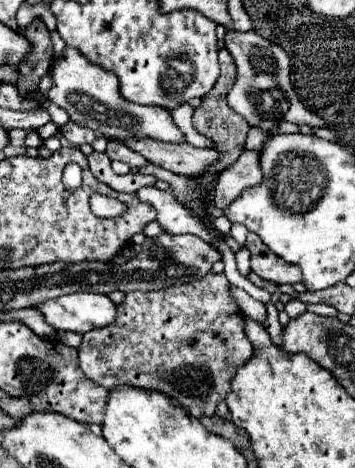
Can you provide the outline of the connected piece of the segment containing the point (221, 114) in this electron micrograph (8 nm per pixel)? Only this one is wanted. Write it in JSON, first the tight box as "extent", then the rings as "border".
{"extent":[192,49,248,173],"border":[[[222,49],[218,53],[218,57],[220,57],[220,69],[222,69],[220,77],[214,83],[212,91],[202,97],[202,105],[194,111],[194,119],[192,119],[194,129],[198,133],[206,135],[208,139],[216,141],[216,149],[220,151],[220,157],[224,157],[224,161],[220,161],[220,169],[216,169],[216,173],[220,173],[224,167],[230,167],[240,157],[240,153],[244,149],[244,139],[248,133],[248,123],[244,121],[244,117],[240,117],[238,113],[232,113],[232,109],[228,109],[228,105],[226,105],[226,93],[230,91],[232,83],[236,81],[236,65],[234,65],[232,57],[226,53],[226,49]]]}

